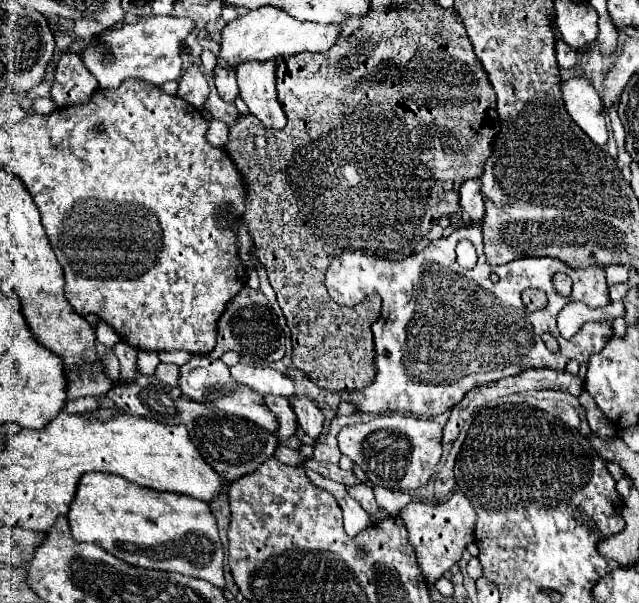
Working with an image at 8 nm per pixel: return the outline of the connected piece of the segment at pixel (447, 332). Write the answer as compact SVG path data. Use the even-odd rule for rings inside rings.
M478 225L472 227L458 227L448 237L440 237L436 241L430 241L426 249L420 253L414 253L400 261L388 261L388 259L376 259L374 255L366 255L360 251L344 251L336 255L326 271L326 289L330 297L340 306L355 306L363 300L363 296L380 295L382 297L382 319L372 325L374 331L374 347L376 347L376 367L378 375L372 385L354 391L346 395L346 401L354 403L358 411L362 413L388 413L388 411L400 411L400 413L414 413L420 417L436 417L444 411L452 409L460 399L472 389L480 387L484 383L492 383L510 375L518 375L524 369L540 369L540 367L552 367L564 371L566 363L570 359L588 361L592 353L600 353L604 345L612 339L614 327L612 319L606 321L588 321L580 327L580 331L564 339L558 333L556 327L556 315L558 311L572 299L584 301L590 307L604 307L610 303L608 297L608 285L606 285L606 273L604 267L592 265L586 269L572 269L560 259L554 257L522 257L516 261L510 261L506 265L488 265L482 251L482 229ZM460 239L468 239L478 253L478 263L474 269L462 269L456 263L456 243ZM562 271L572 279L572 293L570 297L558 295L554 289L552 277ZM490 273L498 273L500 281L492 283ZM534 287L534 289L546 289L548 295L548 307L542 311L526 311L524 303L520 299L522 291ZM550 331L560 343L558 353L550 353L542 341L542 333Z

